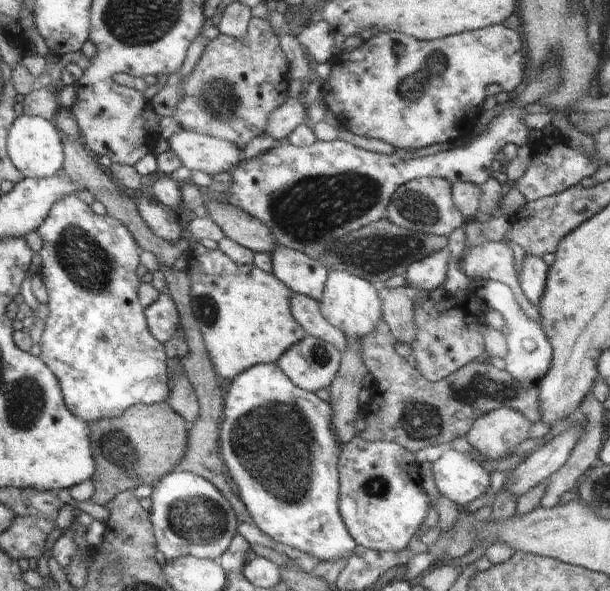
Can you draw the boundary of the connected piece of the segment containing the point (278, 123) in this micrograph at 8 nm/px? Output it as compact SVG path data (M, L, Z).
M288 97L271 112L265 134L276 141L286 138L300 123L308 123L307 105L296 97Z

